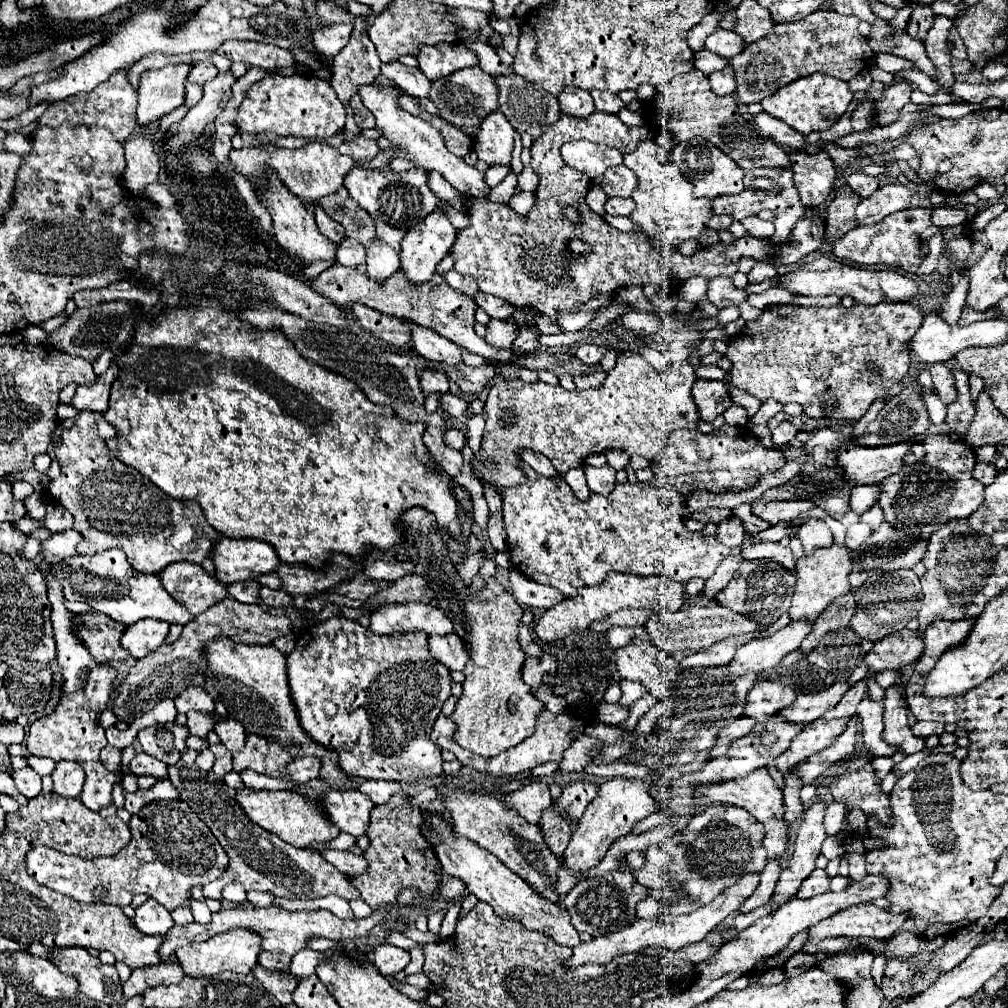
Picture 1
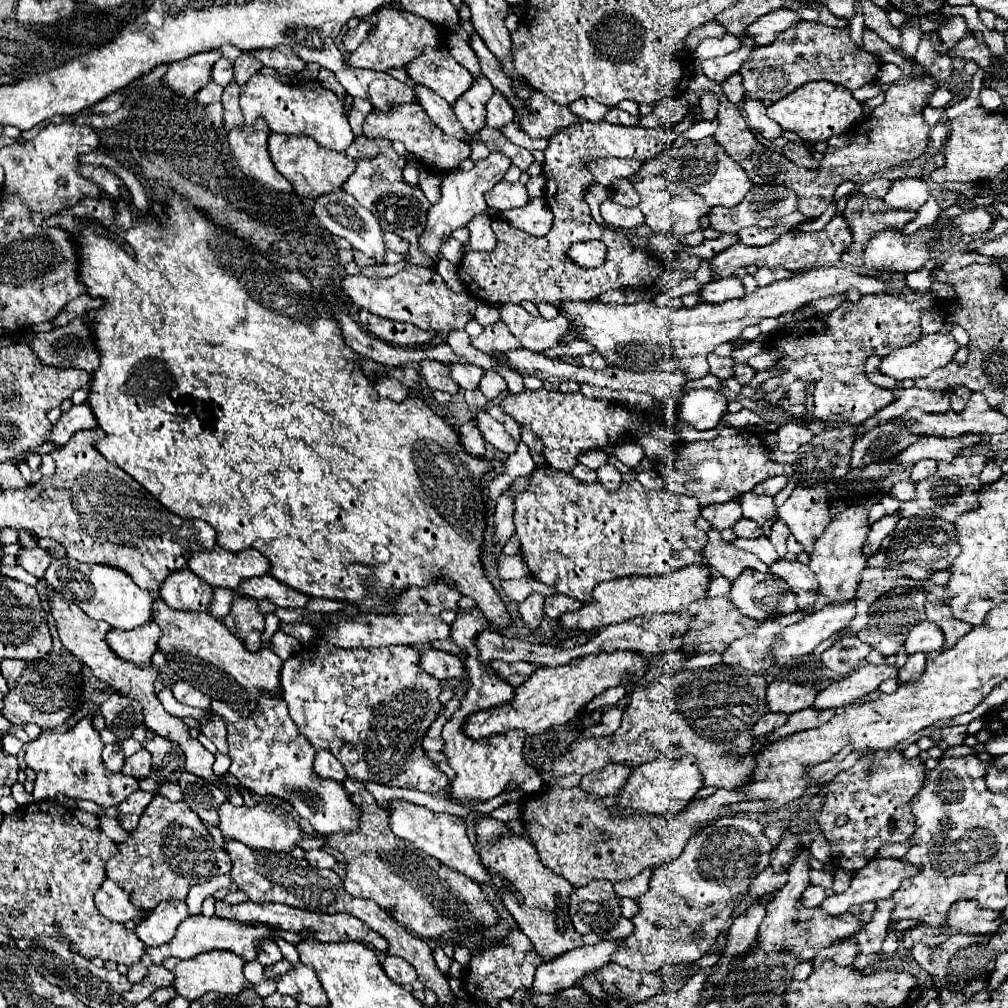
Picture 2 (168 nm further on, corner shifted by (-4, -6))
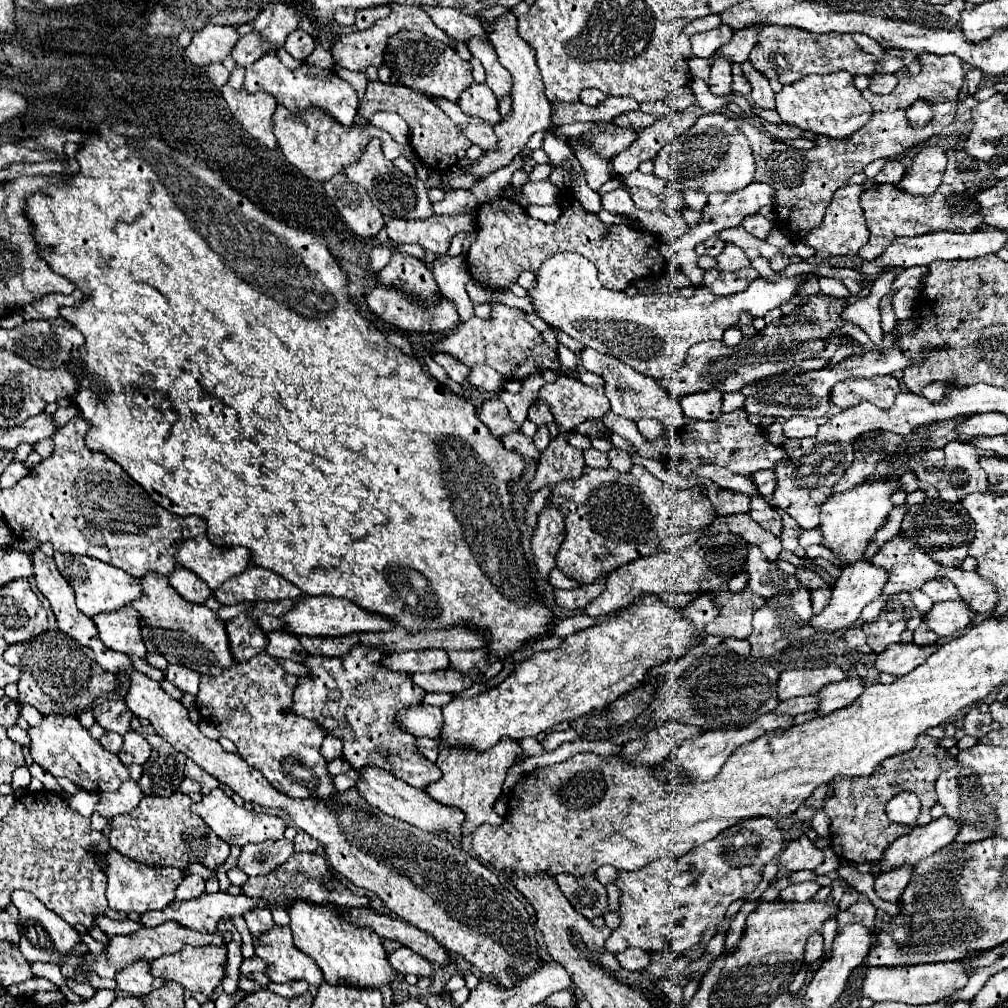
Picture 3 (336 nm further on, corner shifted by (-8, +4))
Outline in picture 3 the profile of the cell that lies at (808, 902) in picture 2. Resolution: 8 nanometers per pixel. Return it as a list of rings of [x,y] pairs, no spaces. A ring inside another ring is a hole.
[[[818,882],[792,884],[792,886],[784,888],[784,890],[780,892],[778,898],[786,898],[786,896],[788,896],[788,900],[800,900],[800,902],[806,902],[806,900],[812,900],[820,888],[822,888],[822,886],[820,886]]]

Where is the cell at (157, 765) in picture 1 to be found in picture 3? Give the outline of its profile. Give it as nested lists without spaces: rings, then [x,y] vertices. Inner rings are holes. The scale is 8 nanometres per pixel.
[[[126,732],[124,734],[124,746],[118,752],[118,758],[130,766],[130,764],[144,764],[150,758],[150,746],[146,738],[138,732]]]

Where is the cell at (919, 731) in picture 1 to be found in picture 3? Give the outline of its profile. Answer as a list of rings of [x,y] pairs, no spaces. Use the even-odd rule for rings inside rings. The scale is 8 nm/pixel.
[[[980,704],[978,708],[972,708],[966,718],[964,718],[964,724],[962,724],[962,730],[966,736],[974,736],[974,738],[980,738],[980,736],[986,736],[992,728],[990,728],[990,722],[992,722],[992,716],[988,712],[988,704]]]

